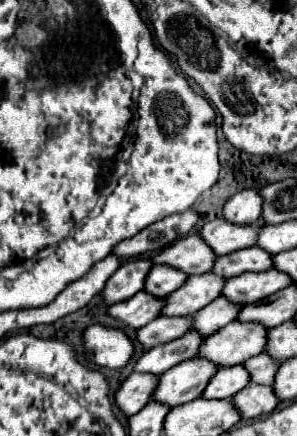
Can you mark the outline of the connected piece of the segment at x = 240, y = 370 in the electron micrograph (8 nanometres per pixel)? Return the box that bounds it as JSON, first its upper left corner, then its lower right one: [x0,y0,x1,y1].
[202,366,250,398]

